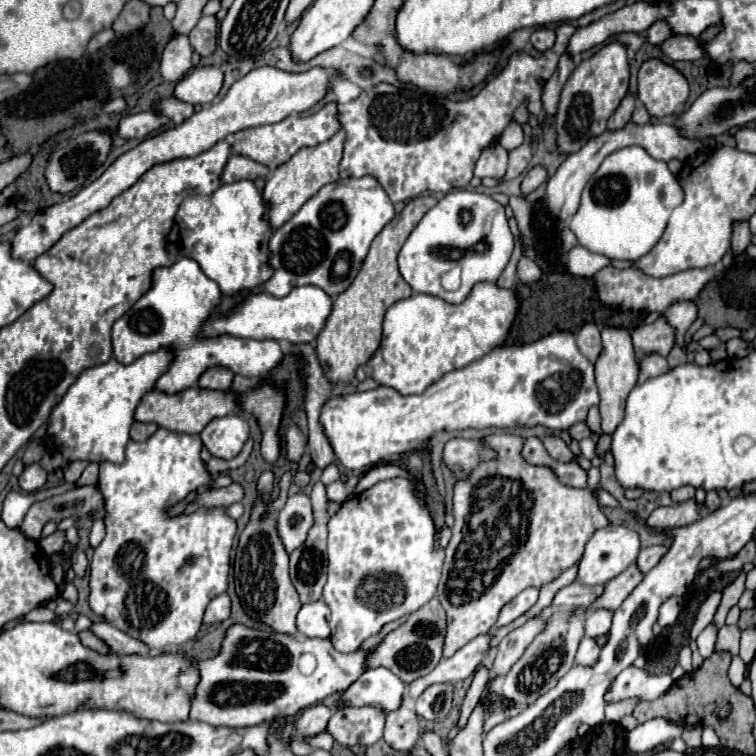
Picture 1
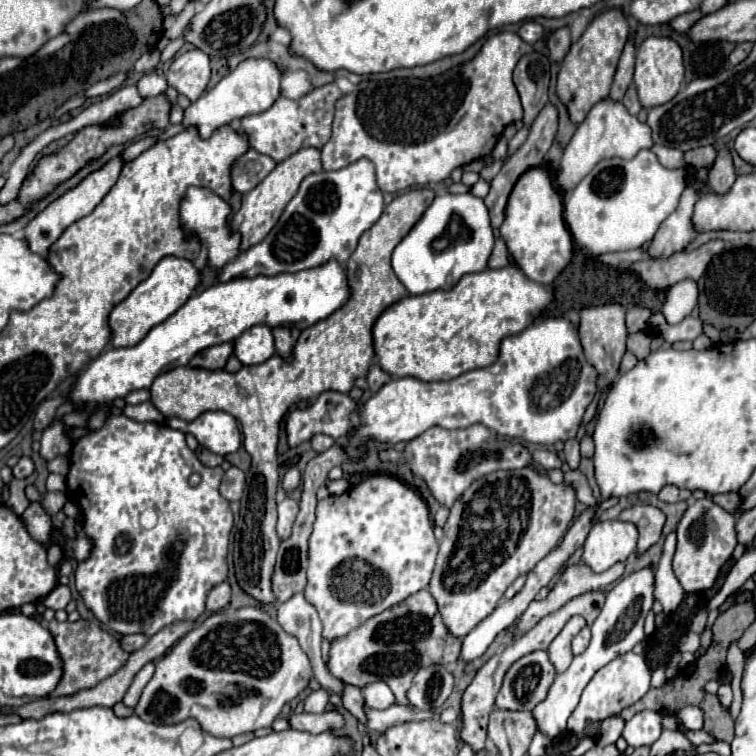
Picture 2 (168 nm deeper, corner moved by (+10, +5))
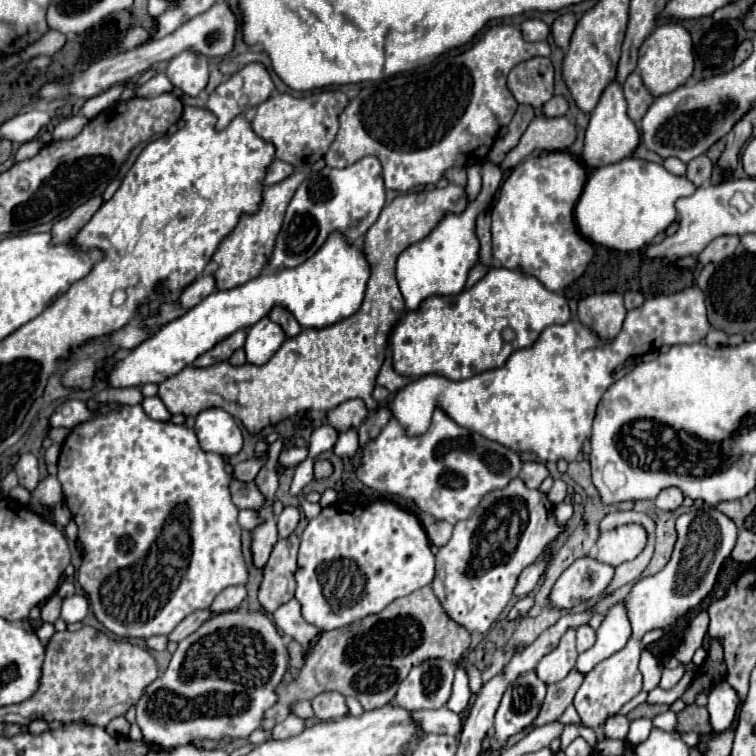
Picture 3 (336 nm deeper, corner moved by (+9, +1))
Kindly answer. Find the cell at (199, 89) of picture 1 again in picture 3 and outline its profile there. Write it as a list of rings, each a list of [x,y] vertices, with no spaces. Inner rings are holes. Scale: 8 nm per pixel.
[[[183,51],[169,61],[167,77],[177,89],[195,97],[208,83],[209,60],[199,53]]]

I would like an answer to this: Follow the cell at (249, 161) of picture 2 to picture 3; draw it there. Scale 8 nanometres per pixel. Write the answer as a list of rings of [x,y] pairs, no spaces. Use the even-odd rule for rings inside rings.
[[[275,159],[275,161],[271,163],[271,167],[269,167],[269,171],[267,171],[267,177],[265,177],[263,185],[265,185],[265,187],[275,185],[275,183],[291,177],[293,173],[295,173],[295,167],[293,167],[291,163],[285,163],[285,161],[277,161],[277,159]]]

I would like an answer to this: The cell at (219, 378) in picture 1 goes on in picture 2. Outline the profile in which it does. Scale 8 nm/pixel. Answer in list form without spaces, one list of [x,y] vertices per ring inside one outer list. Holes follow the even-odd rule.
[[[220,343],[220,345],[212,345],[210,349],[204,349],[202,353],[198,353],[188,365],[190,367],[200,367],[200,369],[224,369],[228,357],[232,355],[232,343]]]

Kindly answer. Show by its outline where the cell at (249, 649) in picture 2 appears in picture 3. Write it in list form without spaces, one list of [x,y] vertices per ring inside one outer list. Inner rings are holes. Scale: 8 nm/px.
[[[229,611],[211,617],[179,643],[167,671],[155,679],[139,699],[137,725],[143,739],[151,747],[175,747],[187,745],[195,739],[221,741],[223,737],[249,737],[261,727],[263,713],[277,701],[275,689],[281,683],[287,665],[287,645],[265,613]]]

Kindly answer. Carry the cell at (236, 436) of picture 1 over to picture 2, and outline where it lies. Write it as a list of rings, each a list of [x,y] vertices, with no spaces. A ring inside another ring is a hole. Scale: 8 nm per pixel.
[[[206,411],[194,421],[182,421],[178,417],[170,417],[166,419],[166,423],[172,429],[192,433],[202,447],[210,449],[216,455],[234,453],[242,445],[238,423],[226,411]]]

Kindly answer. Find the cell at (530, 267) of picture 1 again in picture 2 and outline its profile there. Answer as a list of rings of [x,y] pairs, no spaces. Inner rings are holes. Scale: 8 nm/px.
[[[498,237],[488,267],[490,267],[490,269],[500,269],[500,267],[506,267],[506,265],[510,265],[510,255],[508,255],[508,249],[506,249],[504,239]]]

